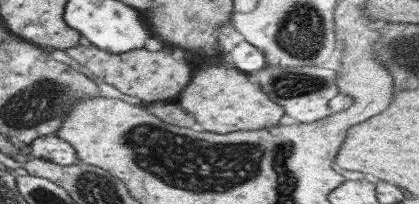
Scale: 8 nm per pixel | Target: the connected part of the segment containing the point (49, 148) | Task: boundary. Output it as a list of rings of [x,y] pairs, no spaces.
[[[54,134],[39,136],[29,145],[32,148],[31,154],[34,159],[50,160],[62,166],[70,166],[78,162],[76,151],[72,145]]]

